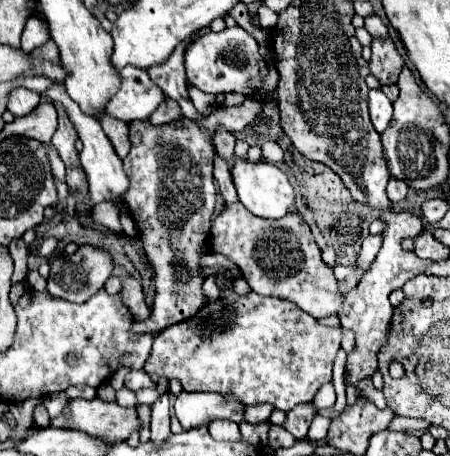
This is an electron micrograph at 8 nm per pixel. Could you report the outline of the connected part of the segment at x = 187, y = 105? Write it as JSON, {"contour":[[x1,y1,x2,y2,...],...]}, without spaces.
{"contour":[[192,34,190,38,186,38,184,42,180,42,180,46,176,46,176,50,168,56,166,62,162,62,160,66,152,66,148,68,148,74,152,78,152,82,156,82,164,94,172,100,176,100,182,108,182,116,200,124,202,122,202,114,198,114,198,110,194,108,194,104,188,98,188,88,186,88,186,68,184,68,184,52,188,48,188,44,196,38,196,34]]}

